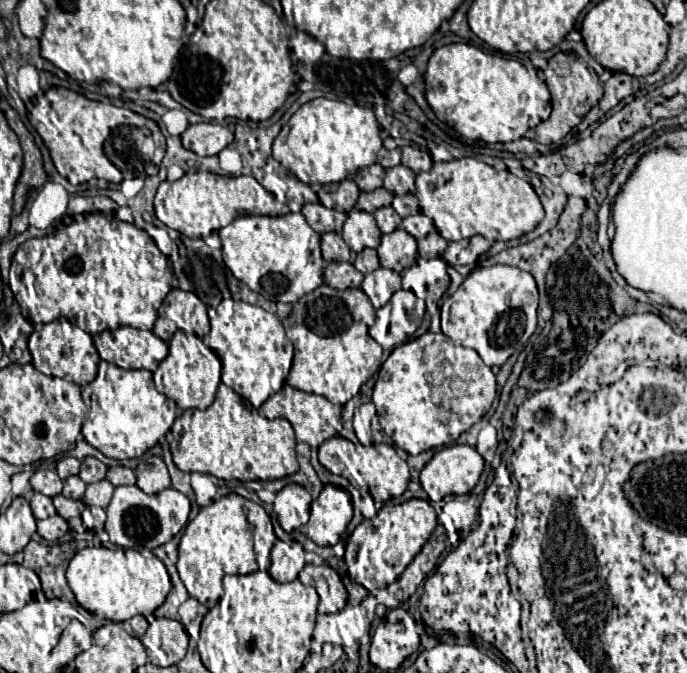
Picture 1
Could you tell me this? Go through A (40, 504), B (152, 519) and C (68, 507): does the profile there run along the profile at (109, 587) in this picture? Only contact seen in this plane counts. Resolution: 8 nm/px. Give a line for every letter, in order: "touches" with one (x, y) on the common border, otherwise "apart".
A: apart
B: touches (135, 549)
C: apart

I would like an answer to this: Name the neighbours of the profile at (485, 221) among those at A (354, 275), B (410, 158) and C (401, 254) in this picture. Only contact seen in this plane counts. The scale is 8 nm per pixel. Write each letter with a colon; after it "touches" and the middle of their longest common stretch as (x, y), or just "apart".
A: apart
B: touches (425, 171)
C: apart

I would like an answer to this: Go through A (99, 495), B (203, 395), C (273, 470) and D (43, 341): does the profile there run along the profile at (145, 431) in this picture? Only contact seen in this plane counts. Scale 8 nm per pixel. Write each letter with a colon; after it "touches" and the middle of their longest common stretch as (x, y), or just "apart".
A: apart
B: touches (162, 393)
C: touches (173, 421)
D: touches (95, 375)

